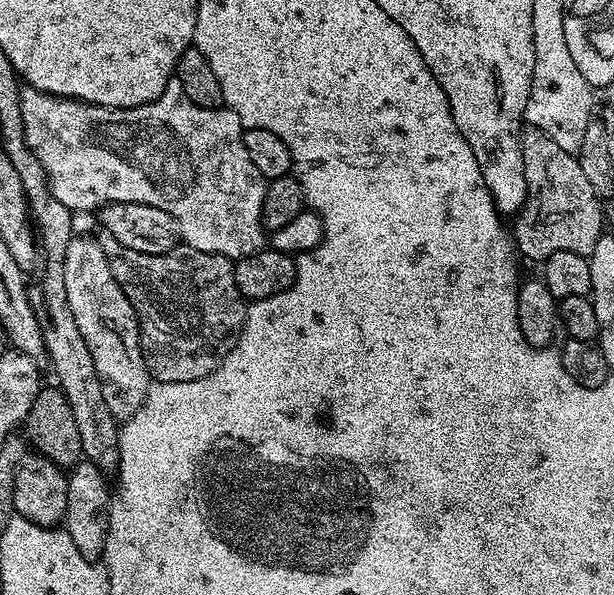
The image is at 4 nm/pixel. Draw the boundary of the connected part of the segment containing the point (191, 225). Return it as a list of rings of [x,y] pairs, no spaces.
[[[178,82],[167,85],[167,89],[151,104],[142,104],[136,108],[102,108],[100,104],[85,104],[82,100],[68,100],[65,96],[50,96],[48,92],[39,92],[30,86],[24,87],[19,93],[21,98],[21,122],[25,126],[25,142],[29,150],[41,164],[41,170],[47,175],[47,185],[51,187],[53,198],[61,202],[61,206],[70,208],[72,213],[91,212],[113,202],[137,202],[145,206],[157,206],[157,210],[165,210],[175,220],[179,227],[182,243],[189,248],[196,248],[202,252],[212,252],[218,256],[228,256],[233,262],[243,260],[255,252],[262,252],[265,248],[265,229],[263,226],[263,203],[267,193],[268,181],[264,180],[261,170],[253,166],[245,150],[243,141],[244,127],[241,118],[233,109],[226,106],[205,109],[194,105],[186,97],[182,86]]]

